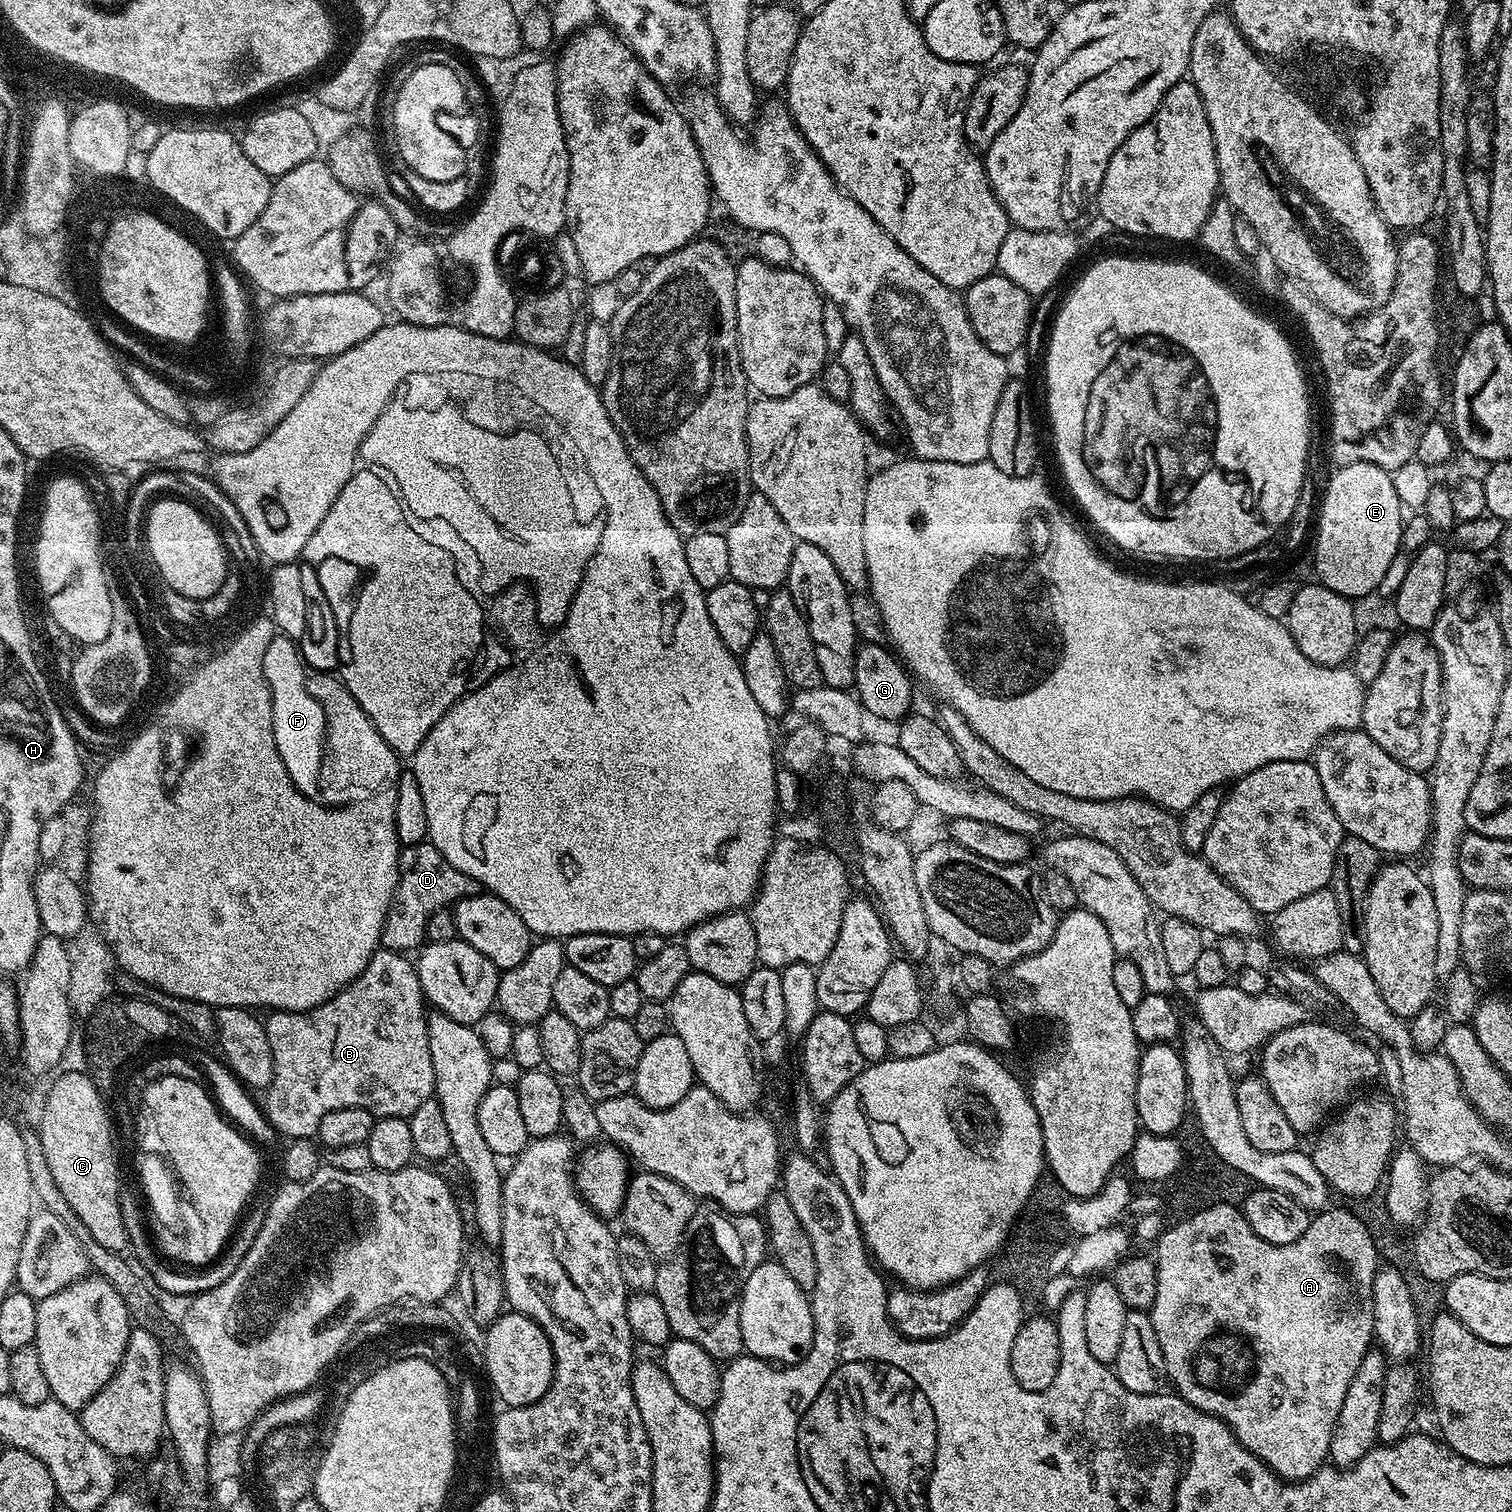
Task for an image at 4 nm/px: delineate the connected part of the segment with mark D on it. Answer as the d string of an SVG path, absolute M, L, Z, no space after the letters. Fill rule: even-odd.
M431 842L401 847L400 877L380 935L380 948L401 954L411 953L411 948L419 949L425 943L426 922L430 922L432 915L443 908L451 909L462 898L479 896L481 892L480 884L470 878L470 874L462 874L462 870L450 866Z

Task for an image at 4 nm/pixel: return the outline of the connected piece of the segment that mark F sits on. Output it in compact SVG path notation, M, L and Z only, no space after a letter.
M277 634L270 646L266 646L262 670L272 695L274 742L278 746L278 754L282 754L282 766L286 766L290 782L294 782L303 796L315 797L320 790L320 767L324 753L324 711L308 689L309 673L300 654L299 643L289 636Z

